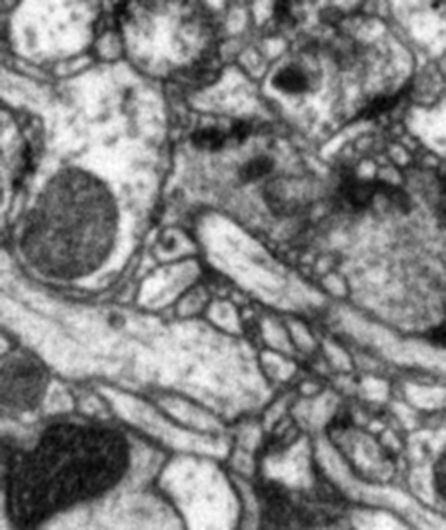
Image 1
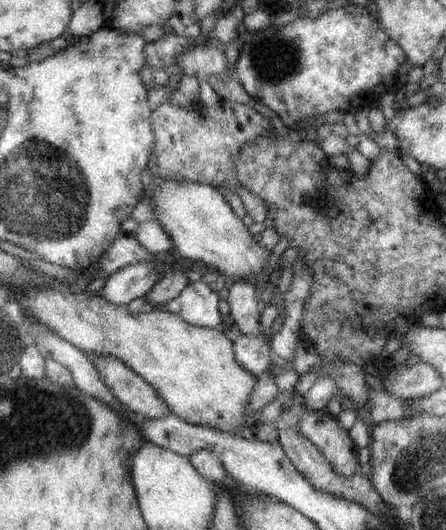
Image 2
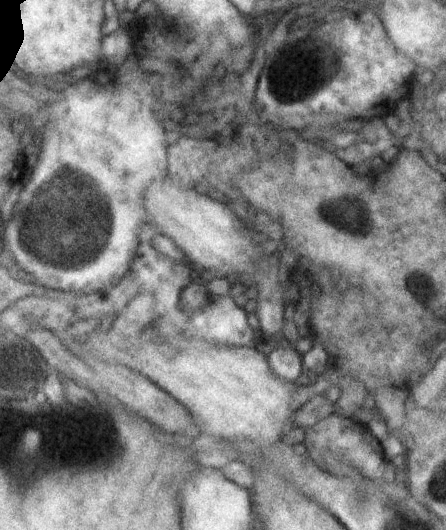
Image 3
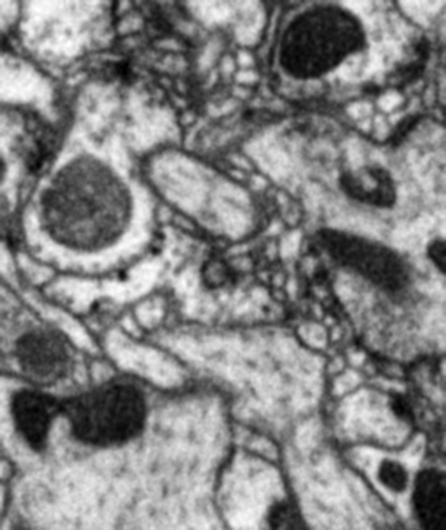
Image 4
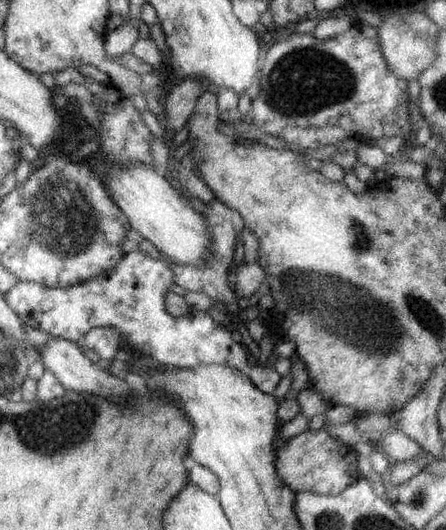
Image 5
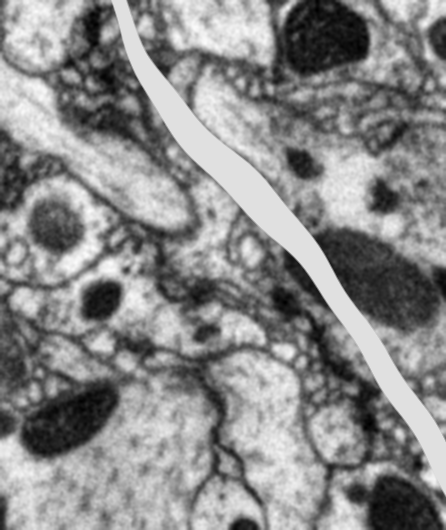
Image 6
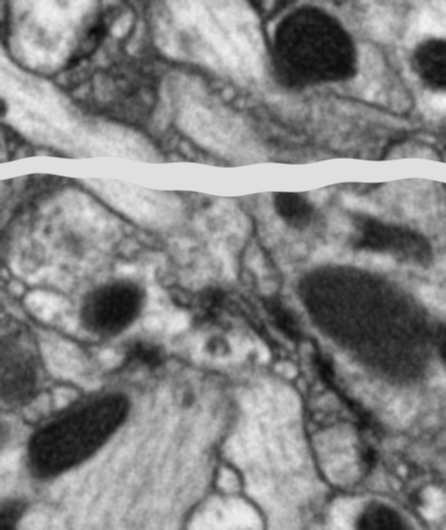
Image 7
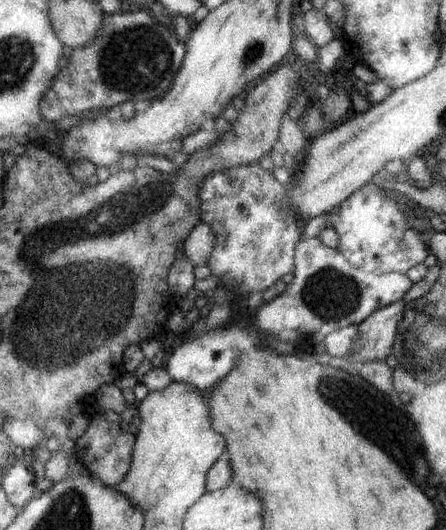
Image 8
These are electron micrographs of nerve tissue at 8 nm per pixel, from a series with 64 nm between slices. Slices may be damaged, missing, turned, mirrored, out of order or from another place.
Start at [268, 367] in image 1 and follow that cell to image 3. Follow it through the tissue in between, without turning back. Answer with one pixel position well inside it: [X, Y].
[285, 363]

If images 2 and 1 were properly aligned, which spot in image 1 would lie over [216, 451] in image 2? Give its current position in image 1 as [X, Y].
[248, 457]

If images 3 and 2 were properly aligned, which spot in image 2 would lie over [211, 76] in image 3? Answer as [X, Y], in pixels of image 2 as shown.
[194, 36]

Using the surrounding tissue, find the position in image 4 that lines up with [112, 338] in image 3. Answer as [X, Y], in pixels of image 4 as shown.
[138, 320]

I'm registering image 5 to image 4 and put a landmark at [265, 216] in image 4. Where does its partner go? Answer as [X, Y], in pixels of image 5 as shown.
[231, 253]

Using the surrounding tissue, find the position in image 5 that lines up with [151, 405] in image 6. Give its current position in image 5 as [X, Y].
[138, 414]

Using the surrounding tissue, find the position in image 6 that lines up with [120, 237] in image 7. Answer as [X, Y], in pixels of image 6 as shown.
[105, 227]

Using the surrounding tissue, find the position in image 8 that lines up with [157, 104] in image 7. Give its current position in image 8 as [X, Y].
[288, 115]

